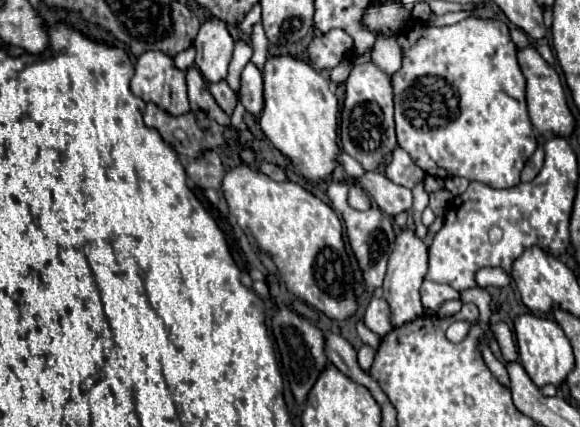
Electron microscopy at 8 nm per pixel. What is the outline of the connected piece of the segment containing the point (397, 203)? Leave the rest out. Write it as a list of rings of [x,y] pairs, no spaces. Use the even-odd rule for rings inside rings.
[[[366,172],[354,184],[362,186],[388,216],[396,216],[412,208],[412,190],[390,182],[384,174]]]

